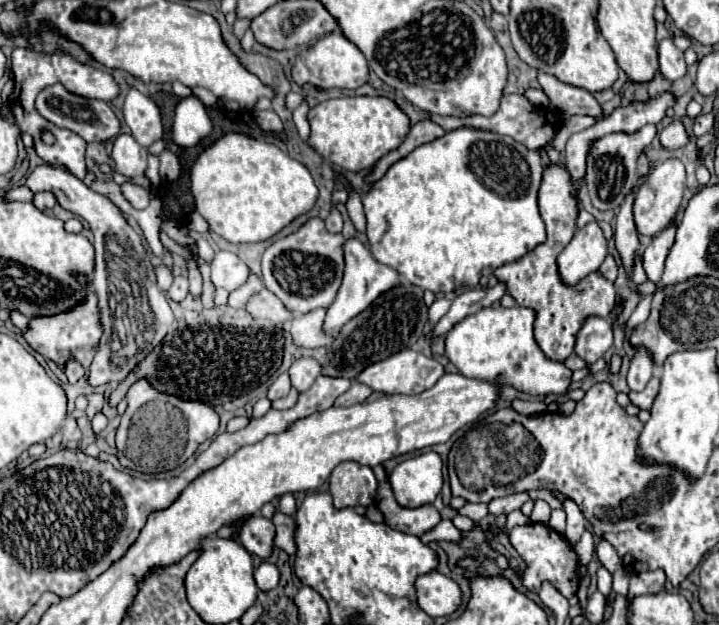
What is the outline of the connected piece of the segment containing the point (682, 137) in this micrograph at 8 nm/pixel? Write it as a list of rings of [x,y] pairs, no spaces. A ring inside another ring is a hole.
[[[675,119],[671,125],[667,125],[667,127],[659,133],[659,139],[661,139],[663,149],[669,149],[669,151],[681,149],[681,147],[685,147],[685,145],[691,141],[685,125],[683,125],[679,119]]]

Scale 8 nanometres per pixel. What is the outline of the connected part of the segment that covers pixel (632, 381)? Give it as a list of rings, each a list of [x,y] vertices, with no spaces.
[[[637,347],[635,355],[631,357],[629,373],[627,373],[627,383],[631,391],[641,391],[647,385],[647,381],[653,377],[653,367],[655,363],[647,347]]]

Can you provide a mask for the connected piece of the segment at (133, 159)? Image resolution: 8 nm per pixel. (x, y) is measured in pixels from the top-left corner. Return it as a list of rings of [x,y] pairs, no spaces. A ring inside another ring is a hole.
[[[119,135],[113,143],[111,159],[115,163],[115,171],[125,175],[131,183],[149,189],[147,171],[147,149],[141,147],[131,135]]]

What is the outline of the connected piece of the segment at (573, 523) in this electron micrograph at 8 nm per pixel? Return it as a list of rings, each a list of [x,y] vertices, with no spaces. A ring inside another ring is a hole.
[[[551,491],[551,493],[553,493],[553,497],[557,497],[561,501],[561,509],[567,513],[567,529],[565,529],[565,535],[571,539],[571,543],[579,541],[581,533],[585,531],[585,517],[583,517],[581,509],[567,495],[563,495],[559,491]]]

